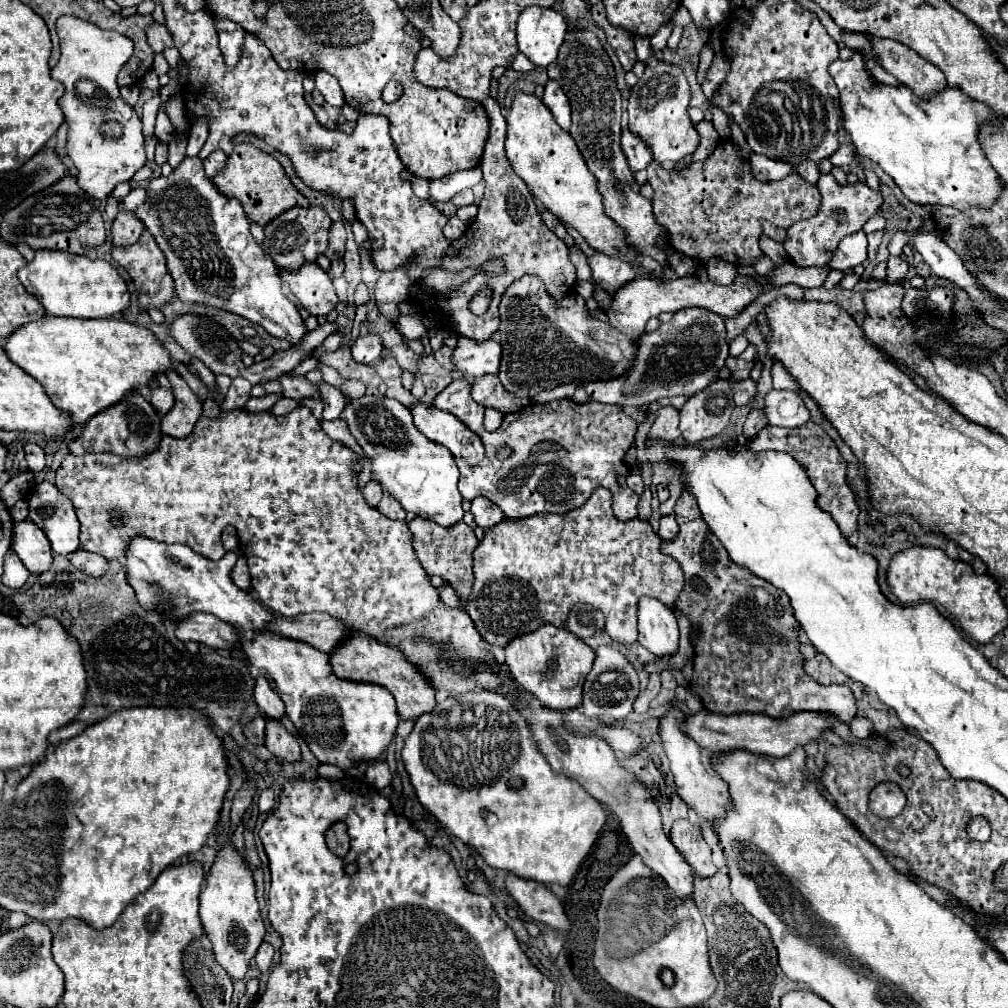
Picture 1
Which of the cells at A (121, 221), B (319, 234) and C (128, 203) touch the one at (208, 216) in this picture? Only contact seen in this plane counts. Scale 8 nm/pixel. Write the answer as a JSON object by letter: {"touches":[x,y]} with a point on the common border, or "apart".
{"A":{"touches":[140,219]},"B":{"touches":[270,258]},"C":{"touches":[145,200]}}

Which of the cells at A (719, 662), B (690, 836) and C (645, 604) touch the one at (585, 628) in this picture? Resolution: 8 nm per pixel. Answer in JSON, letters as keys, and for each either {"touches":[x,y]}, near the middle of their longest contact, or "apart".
{"A":"apart","B":"apart","C":"apart"}

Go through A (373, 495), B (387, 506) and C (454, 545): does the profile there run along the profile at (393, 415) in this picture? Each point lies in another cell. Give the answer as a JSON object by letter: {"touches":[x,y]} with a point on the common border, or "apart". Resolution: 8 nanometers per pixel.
{"A":{"touches":[379,483]},"B":{"touches":[397,499]},"C":{"touches":[437,522]}}

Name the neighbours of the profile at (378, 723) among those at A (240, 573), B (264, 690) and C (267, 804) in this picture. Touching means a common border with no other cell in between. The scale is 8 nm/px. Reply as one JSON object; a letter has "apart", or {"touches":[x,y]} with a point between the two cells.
{"A":{"touches":[233,579]},"B":{"touches":[273,689]},"C":"apart"}

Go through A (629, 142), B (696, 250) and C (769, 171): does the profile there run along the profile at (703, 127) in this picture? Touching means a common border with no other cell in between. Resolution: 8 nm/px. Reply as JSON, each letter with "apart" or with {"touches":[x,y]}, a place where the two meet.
{"A":"apart","B":{"touches":[709,154]},"C":"apart"}

